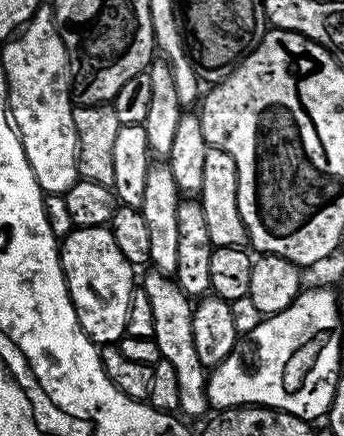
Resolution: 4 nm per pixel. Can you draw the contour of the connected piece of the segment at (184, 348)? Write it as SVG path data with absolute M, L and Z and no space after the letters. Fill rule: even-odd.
M150 270L146 277L141 277L141 291L148 294L148 302L152 302L152 318L154 319L154 334L152 339L158 347L161 359L172 362L172 370L176 370L176 379L180 385L180 402L178 407L181 415L202 416L207 415L208 401L206 398L206 382L208 369L200 362L196 355L196 342L192 338L192 311L191 301L177 283L167 283L168 277L163 272ZM162 283L170 284L167 288L161 288Z

